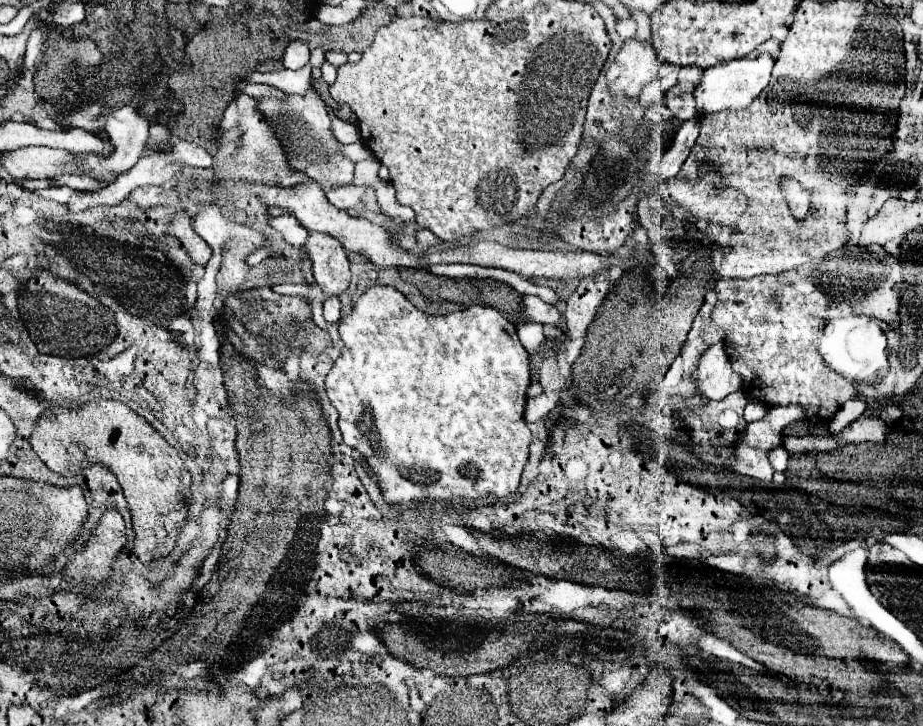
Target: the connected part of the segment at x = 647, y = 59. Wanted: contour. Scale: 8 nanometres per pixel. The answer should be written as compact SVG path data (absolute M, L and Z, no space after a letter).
M627 39L605 75L607 89L613 95L637 99L641 89L657 77L659 65L661 61L653 45L645 45L637 39Z

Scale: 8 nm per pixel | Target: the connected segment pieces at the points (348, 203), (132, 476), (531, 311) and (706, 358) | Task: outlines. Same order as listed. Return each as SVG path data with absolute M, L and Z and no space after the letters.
M339 187L339 189L329 191L327 199L333 207L337 207L341 211L351 211L361 201L363 191L365 191L365 187Z
M97 399L75 411L51 409L39 417L29 443L57 475L75 477L79 475L79 469L73 469L75 463L97 463L117 477L133 517L135 555L141 563L149 565L175 549L179 529L189 521L191 475L177 449L127 405Z
M525 295L523 299L523 317L525 319L531 319L535 323L547 323L547 325L559 325L561 323L561 313L555 305L551 303L545 303L541 297L535 297L535 295Z
M719 341L711 345L693 371L693 383L705 399L725 399L729 393L741 391L741 377L731 371L725 359L725 345Z

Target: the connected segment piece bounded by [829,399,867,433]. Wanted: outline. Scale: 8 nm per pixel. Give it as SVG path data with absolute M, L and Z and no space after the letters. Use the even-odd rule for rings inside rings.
M865 399L847 401L847 403L839 409L837 417L833 417L833 421L829 423L829 431L831 431L831 433L843 431L849 423L853 423L857 417L861 417L865 409L867 409L867 401L865 401Z

